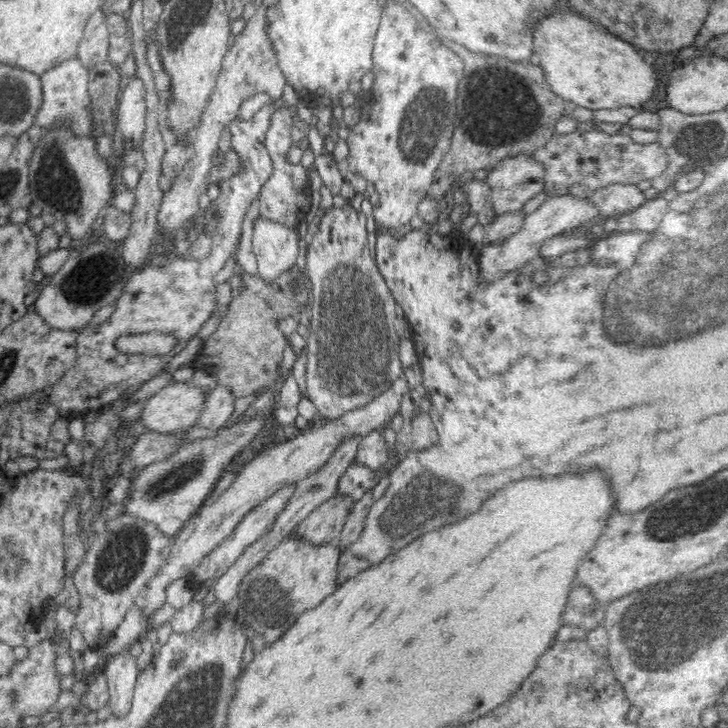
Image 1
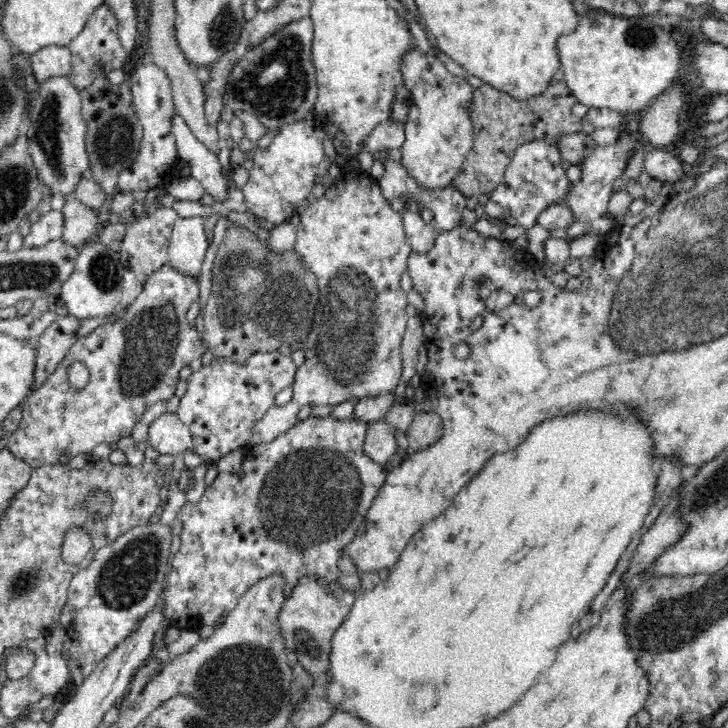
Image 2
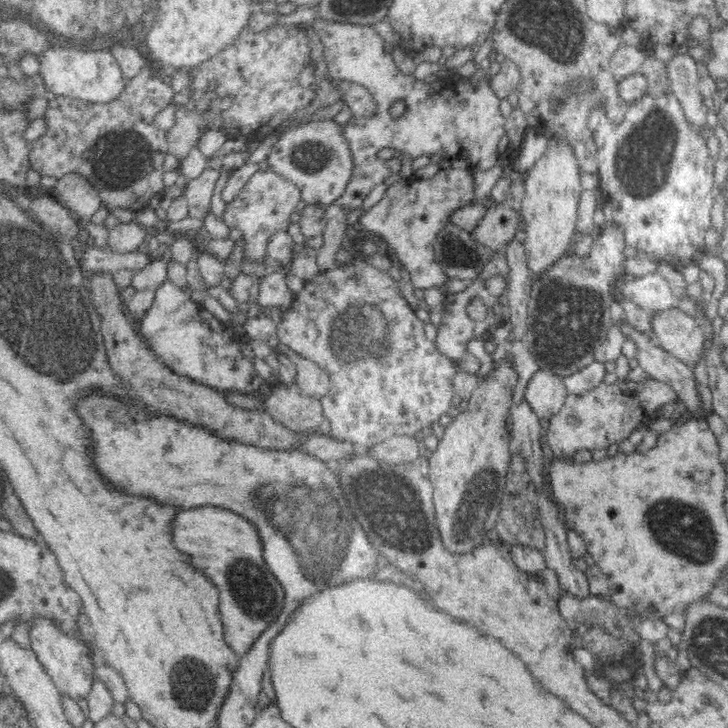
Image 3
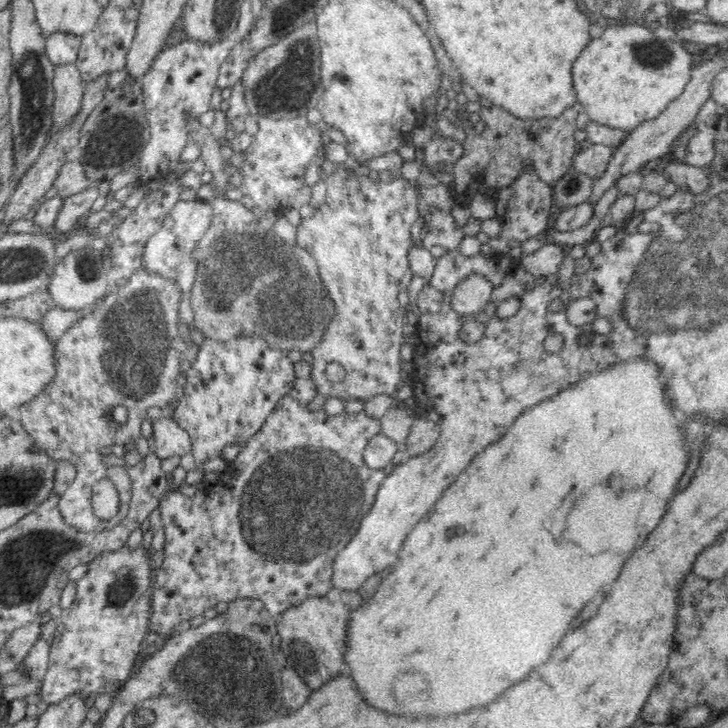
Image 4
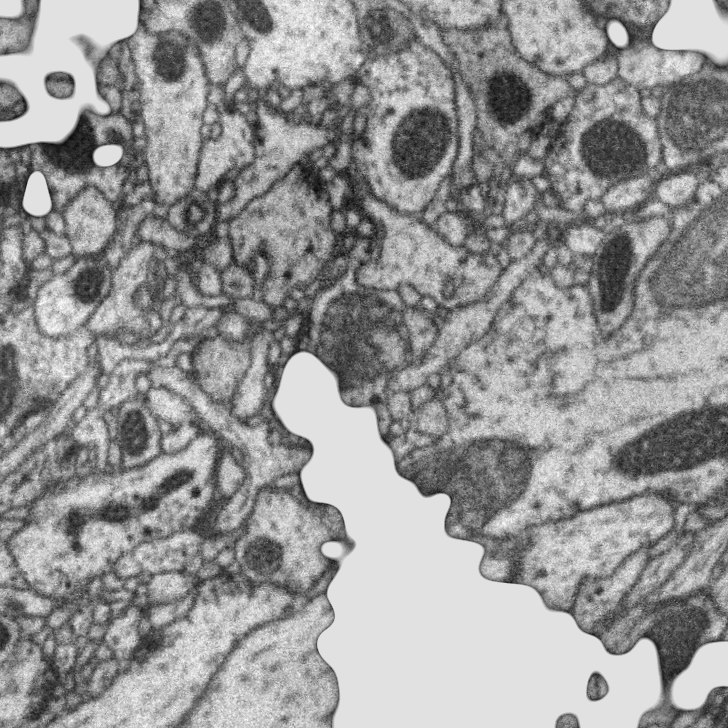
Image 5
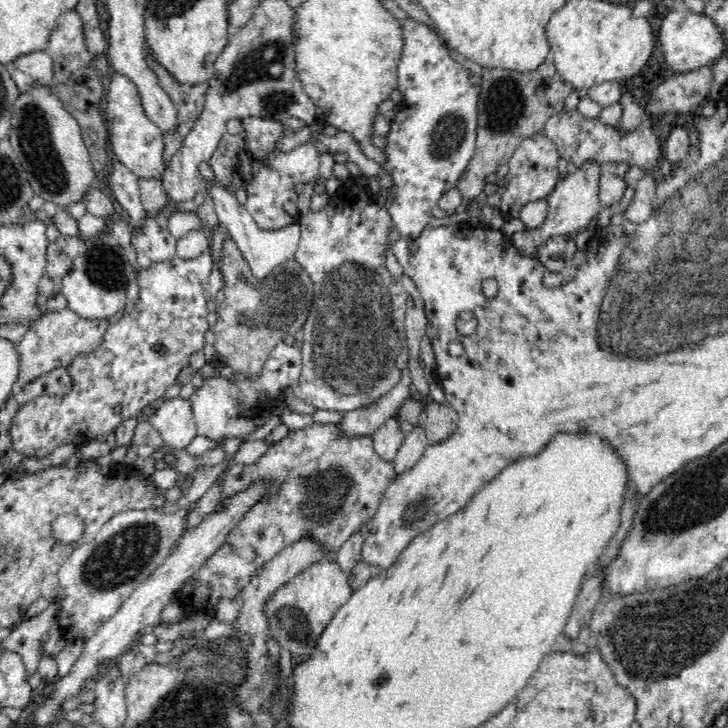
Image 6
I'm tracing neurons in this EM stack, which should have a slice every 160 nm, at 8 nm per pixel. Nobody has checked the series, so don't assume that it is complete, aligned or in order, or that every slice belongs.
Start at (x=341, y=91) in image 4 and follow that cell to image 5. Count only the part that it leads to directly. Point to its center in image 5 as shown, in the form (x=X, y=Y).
(x=302, y=29)

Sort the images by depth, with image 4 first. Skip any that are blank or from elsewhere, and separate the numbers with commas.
4, 2, 6, 1, 5, 3

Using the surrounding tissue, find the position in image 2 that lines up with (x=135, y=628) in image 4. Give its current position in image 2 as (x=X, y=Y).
(x=146, y=645)

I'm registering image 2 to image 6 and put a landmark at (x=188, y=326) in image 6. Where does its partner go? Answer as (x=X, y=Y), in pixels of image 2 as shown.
(x=179, y=327)

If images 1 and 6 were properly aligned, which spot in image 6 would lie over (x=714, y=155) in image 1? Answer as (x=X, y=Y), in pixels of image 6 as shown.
(x=693, y=123)

